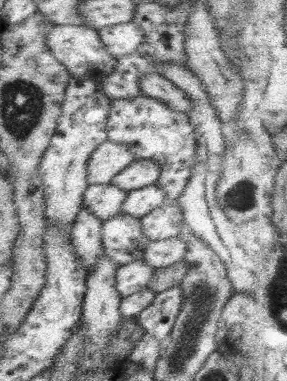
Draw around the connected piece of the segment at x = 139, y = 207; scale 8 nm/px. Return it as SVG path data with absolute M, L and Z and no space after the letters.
M147 185L142 189L127 192L127 197L121 205L120 213L126 213L133 217L142 218L152 209L168 203L165 190L159 185Z

